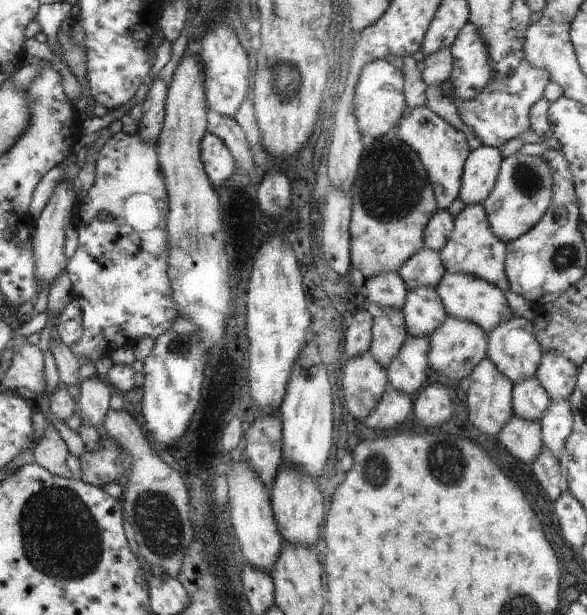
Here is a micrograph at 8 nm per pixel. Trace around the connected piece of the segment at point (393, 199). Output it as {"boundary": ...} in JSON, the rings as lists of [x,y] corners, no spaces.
{"boundary":[[[394,130],[383,135],[377,142],[379,148],[365,148],[363,158],[359,162],[359,176],[352,190],[353,194],[357,194],[357,198],[353,198],[354,205],[348,230],[351,241],[350,263],[363,274],[365,279],[388,271],[398,273],[404,262],[424,248],[425,227],[437,211],[431,181],[419,155],[411,150],[411,147],[401,143]]]}

